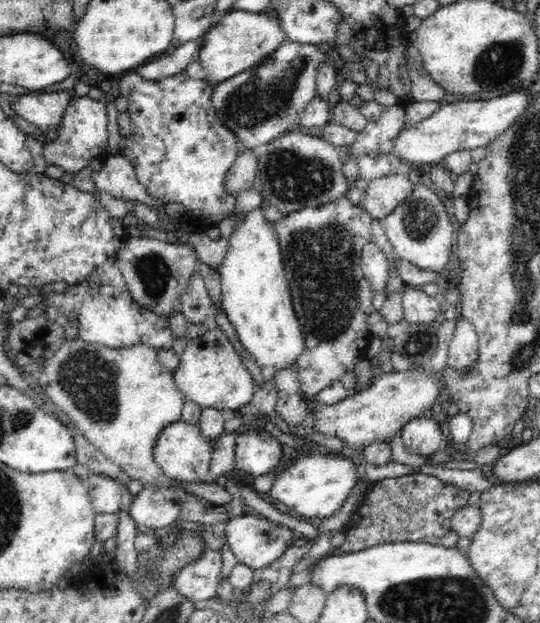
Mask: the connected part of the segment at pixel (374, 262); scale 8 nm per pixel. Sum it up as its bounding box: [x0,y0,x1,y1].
[361,241,389,311]

